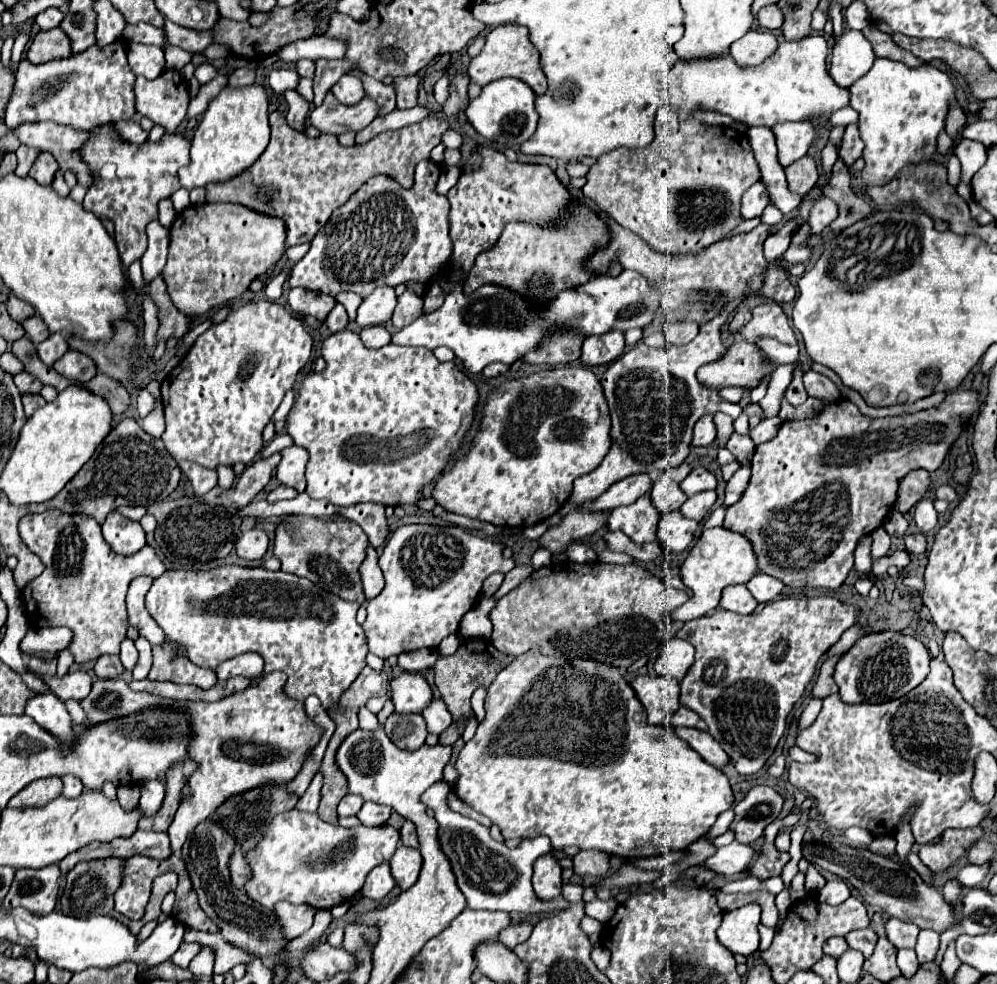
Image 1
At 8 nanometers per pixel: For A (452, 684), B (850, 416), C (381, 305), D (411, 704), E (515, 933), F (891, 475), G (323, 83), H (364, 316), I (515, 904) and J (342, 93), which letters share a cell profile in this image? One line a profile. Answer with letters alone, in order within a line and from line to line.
A
B F
C H
D
E
G
I
J

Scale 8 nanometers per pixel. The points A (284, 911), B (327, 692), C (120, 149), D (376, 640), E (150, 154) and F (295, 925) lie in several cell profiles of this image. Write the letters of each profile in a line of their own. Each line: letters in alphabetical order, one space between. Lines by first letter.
A F
B
C E
D

